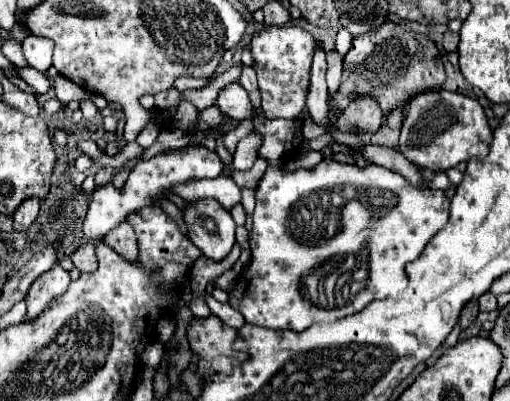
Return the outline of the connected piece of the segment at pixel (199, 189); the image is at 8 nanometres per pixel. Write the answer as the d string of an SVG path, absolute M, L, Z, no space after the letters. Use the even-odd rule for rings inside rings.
M216 176L216 178L192 178L184 184L176 184L172 188L184 200L200 200L200 198L216 198L230 210L234 204L240 202L240 188L230 176ZM178 188L178 190L176 190Z

